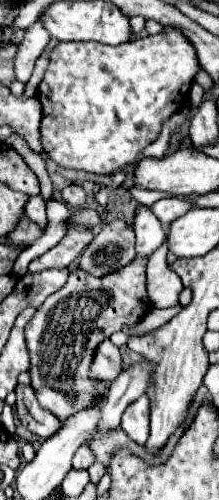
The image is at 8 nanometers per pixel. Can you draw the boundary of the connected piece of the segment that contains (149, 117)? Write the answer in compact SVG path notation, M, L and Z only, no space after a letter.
M165 26L159 34L155 36L147 36L147 38L139 38L139 40L131 40L119 46L105 46L105 44L97 44L97 42L61 42L53 48L51 56L49 56L49 66L47 72L39 84L37 90L37 98L43 106L43 118L41 118L41 134L43 134L43 150L63 168L73 168L73 170L83 170L83 172L93 172L93 174L113 174L117 170L121 170L127 164L133 164L137 160L137 156L153 142L159 138L161 134L161 126L175 114L179 112L187 100L189 100L189 90L193 84L195 74L199 72L201 64L197 58L197 52L193 48L193 44L189 42L189 38L179 30L179 28L171 28Z

